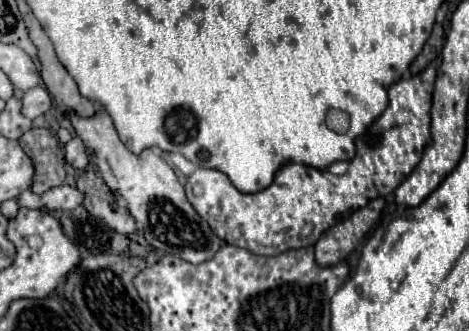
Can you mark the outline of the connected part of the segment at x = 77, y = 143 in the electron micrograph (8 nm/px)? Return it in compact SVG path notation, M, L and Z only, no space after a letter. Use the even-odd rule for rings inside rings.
M73 137L65 145L65 161L75 169L87 169L89 153L87 153L87 147L83 145L83 141L79 137Z

